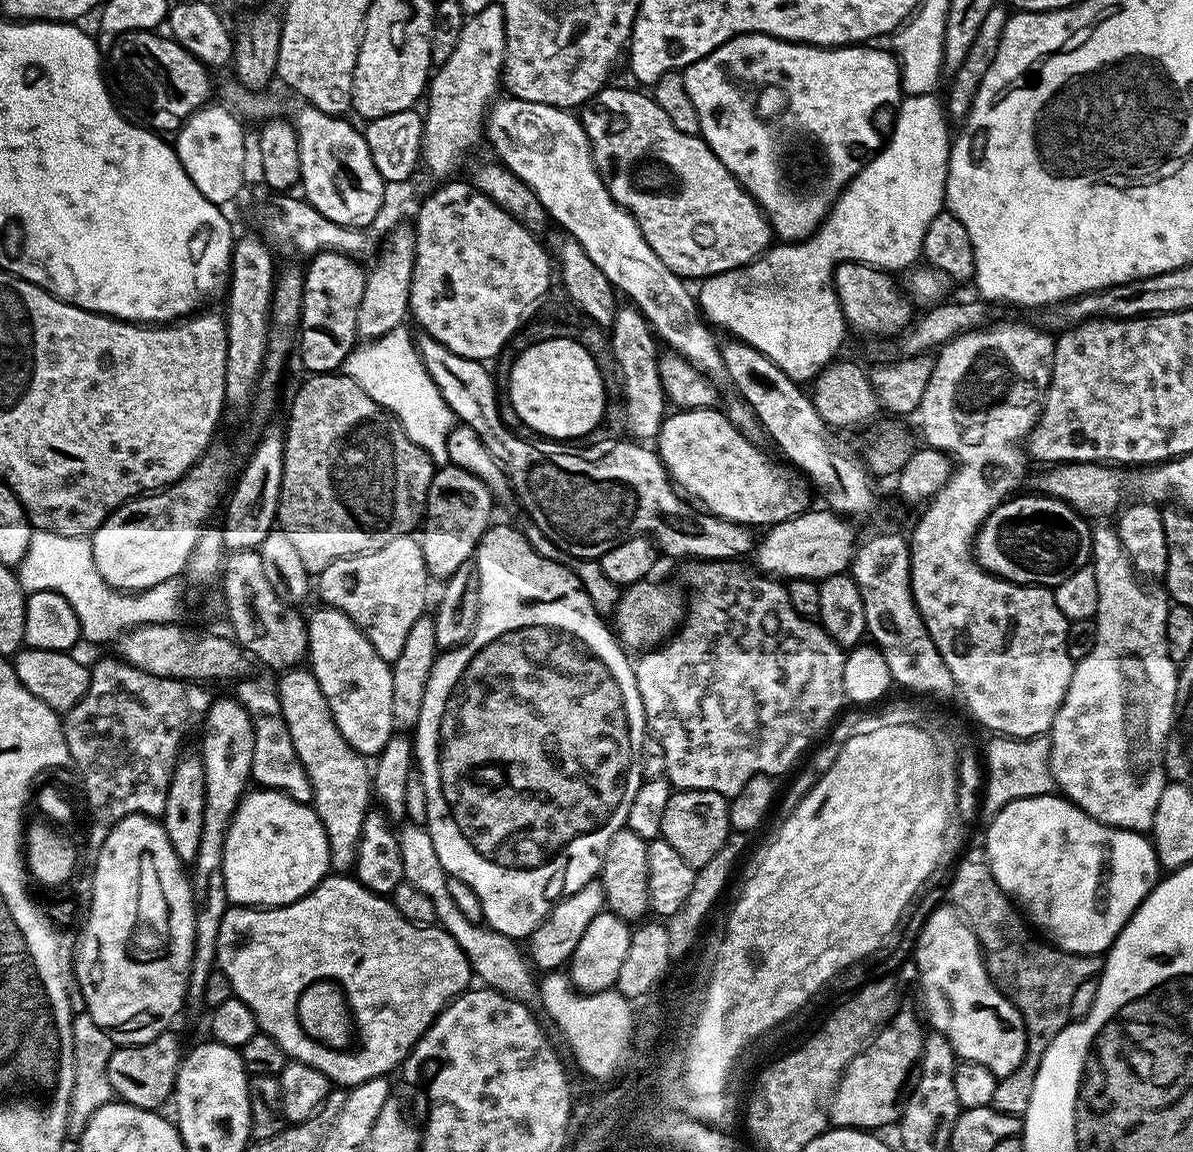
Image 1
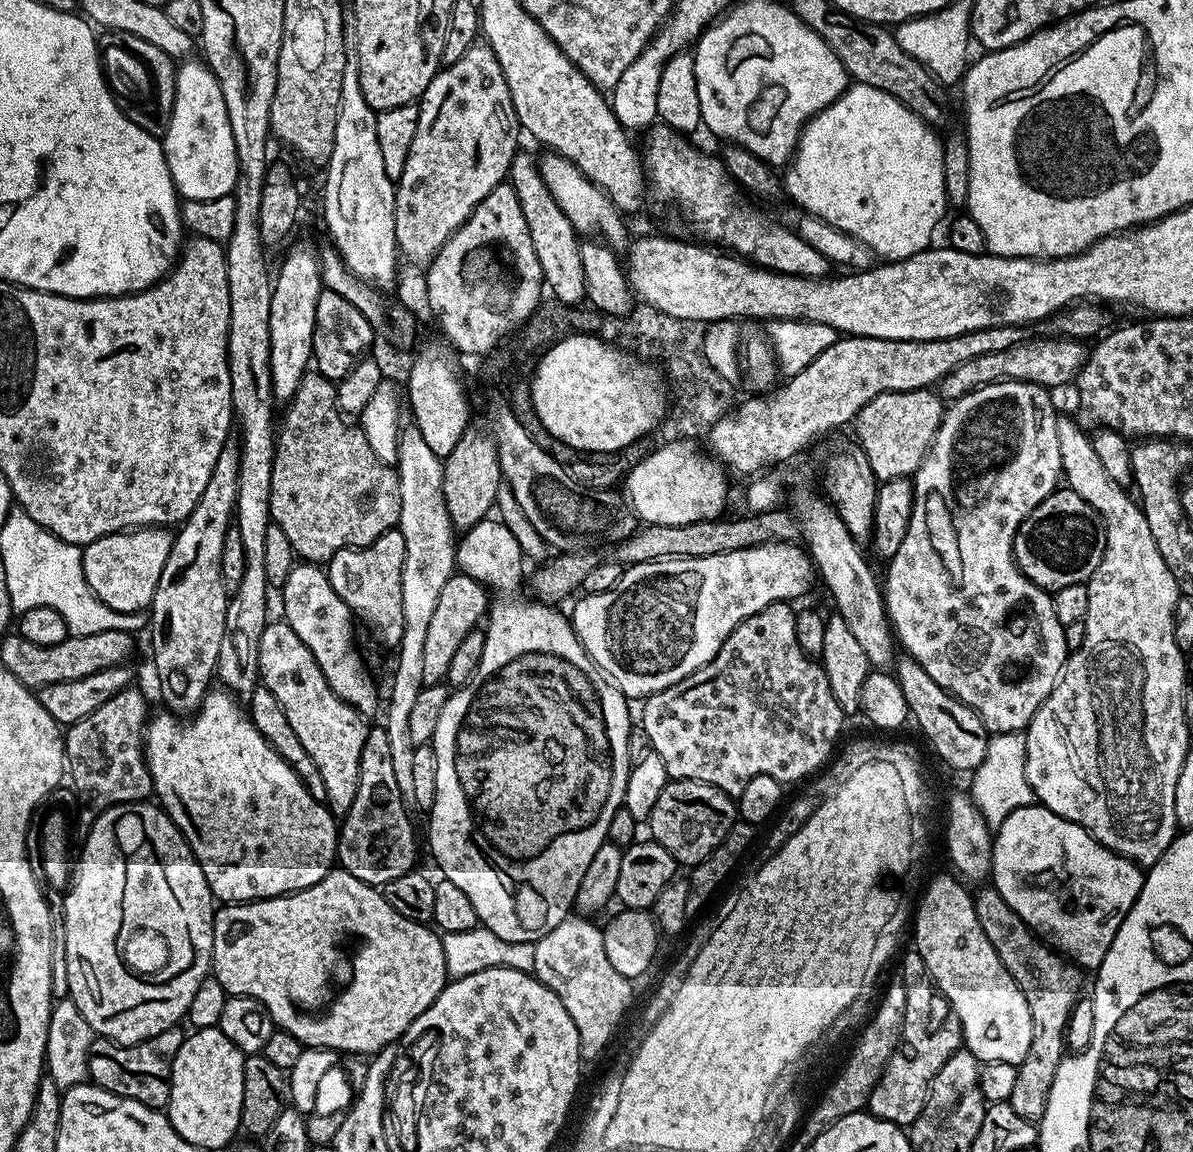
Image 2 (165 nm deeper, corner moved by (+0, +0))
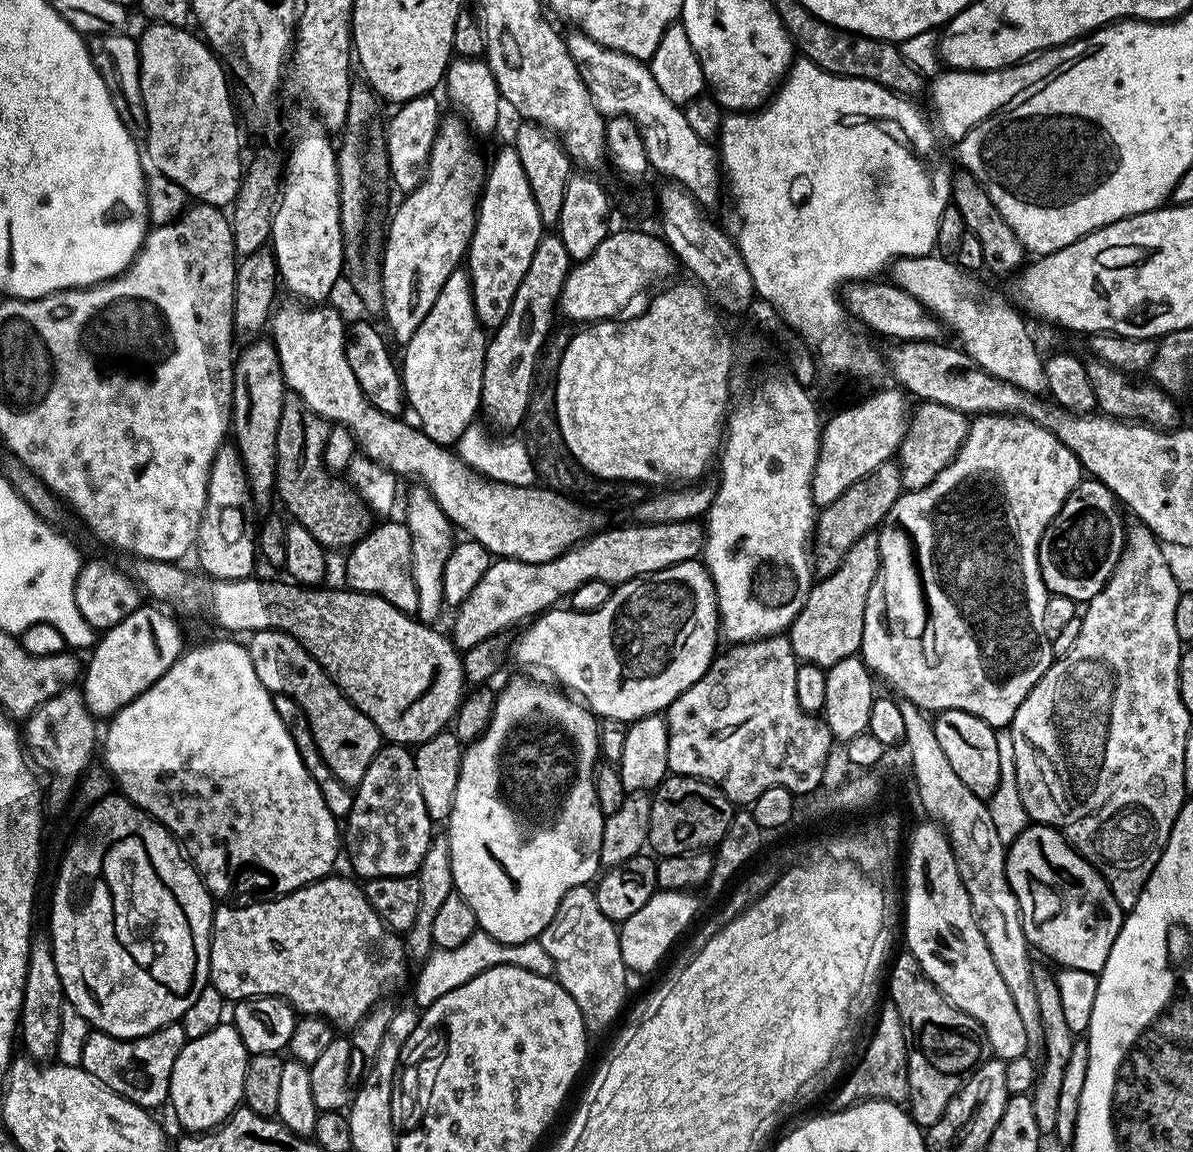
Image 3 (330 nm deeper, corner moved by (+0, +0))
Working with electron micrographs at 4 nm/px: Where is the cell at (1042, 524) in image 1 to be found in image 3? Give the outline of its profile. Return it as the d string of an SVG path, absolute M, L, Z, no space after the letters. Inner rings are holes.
M1091 478L1081 479L1076 489L1066 498L1066 502L1062 502L1055 518L1044 527L1038 546L1038 566L1042 582L1051 595L1087 602L1102 590L1102 586L1106 586L1126 547L1126 523L1124 524L1123 518L1120 517L1120 512L1122 513L1122 508L1116 495L1105 484Z

